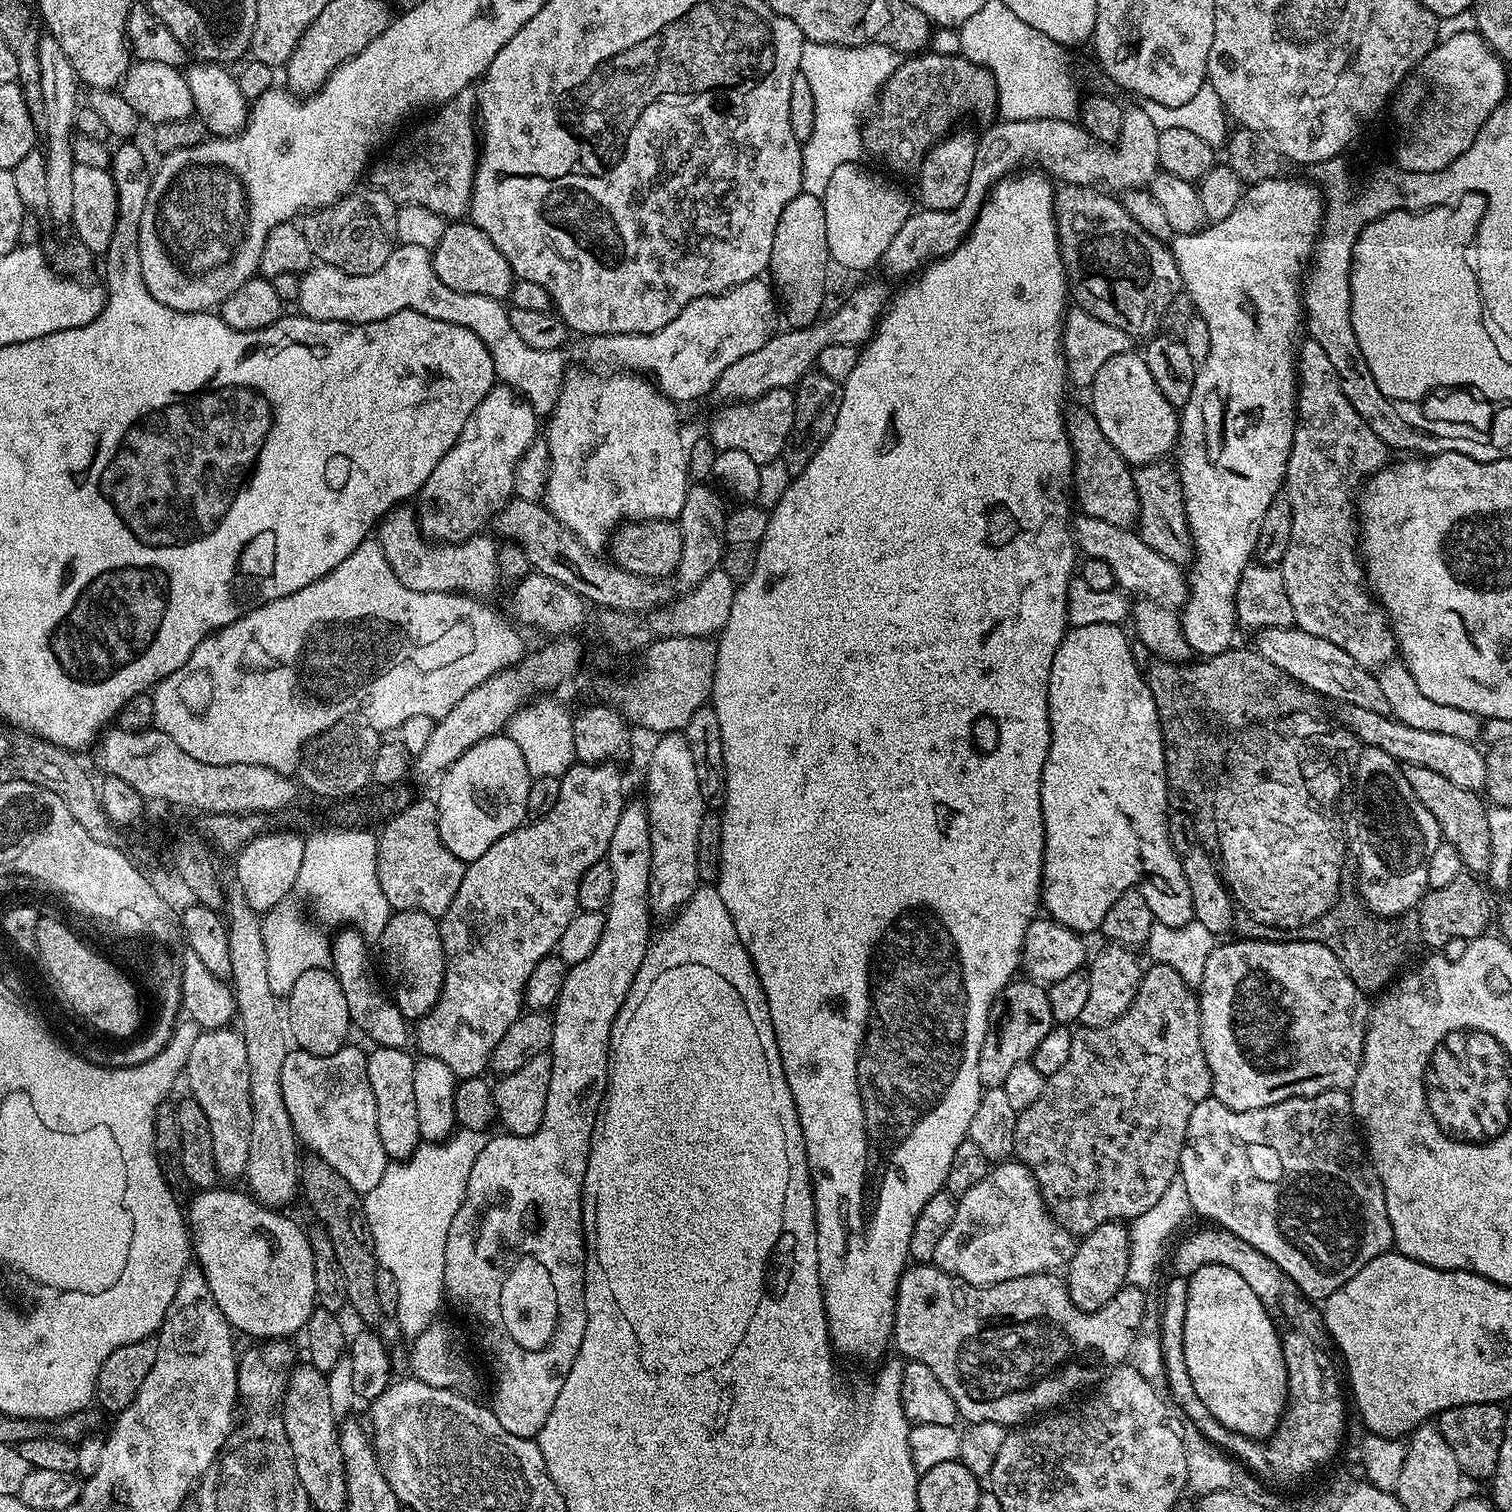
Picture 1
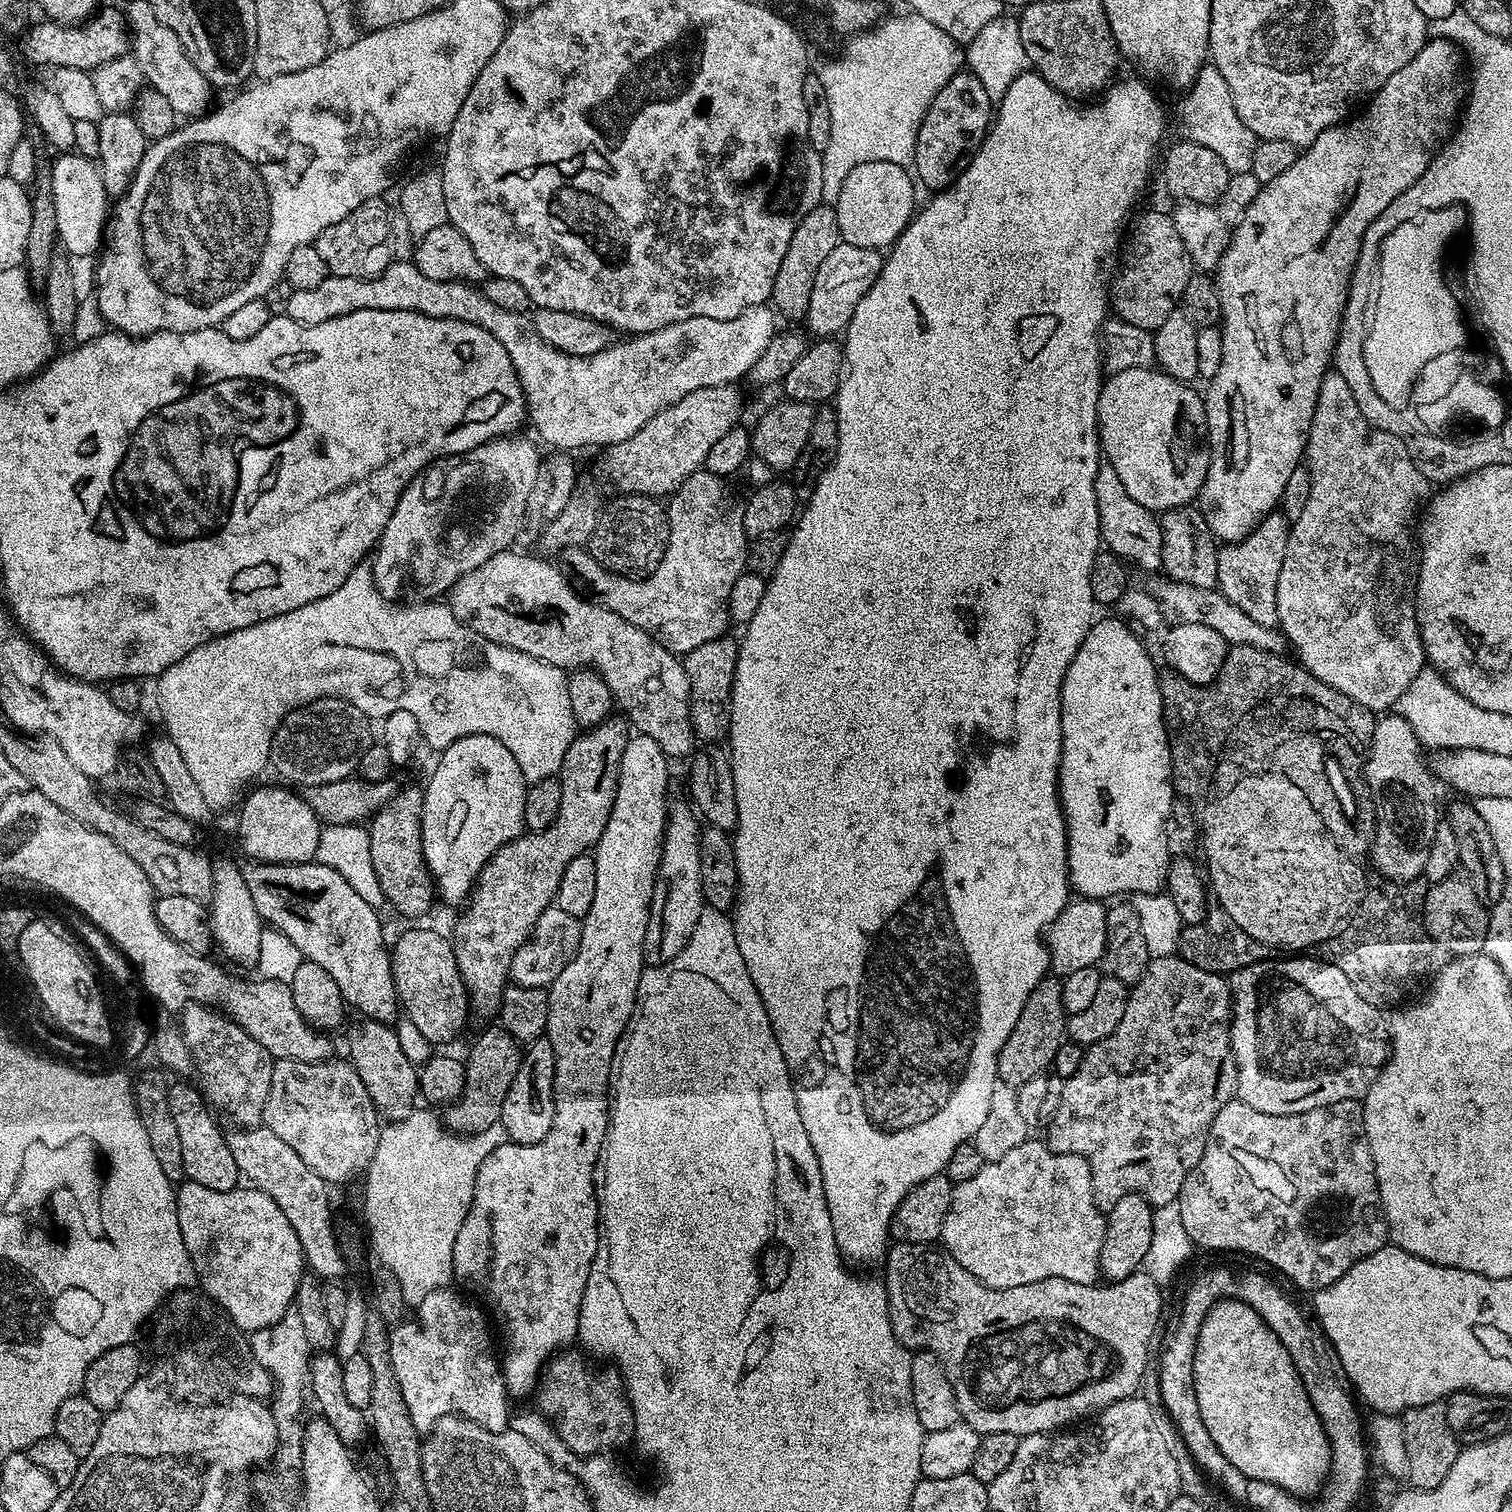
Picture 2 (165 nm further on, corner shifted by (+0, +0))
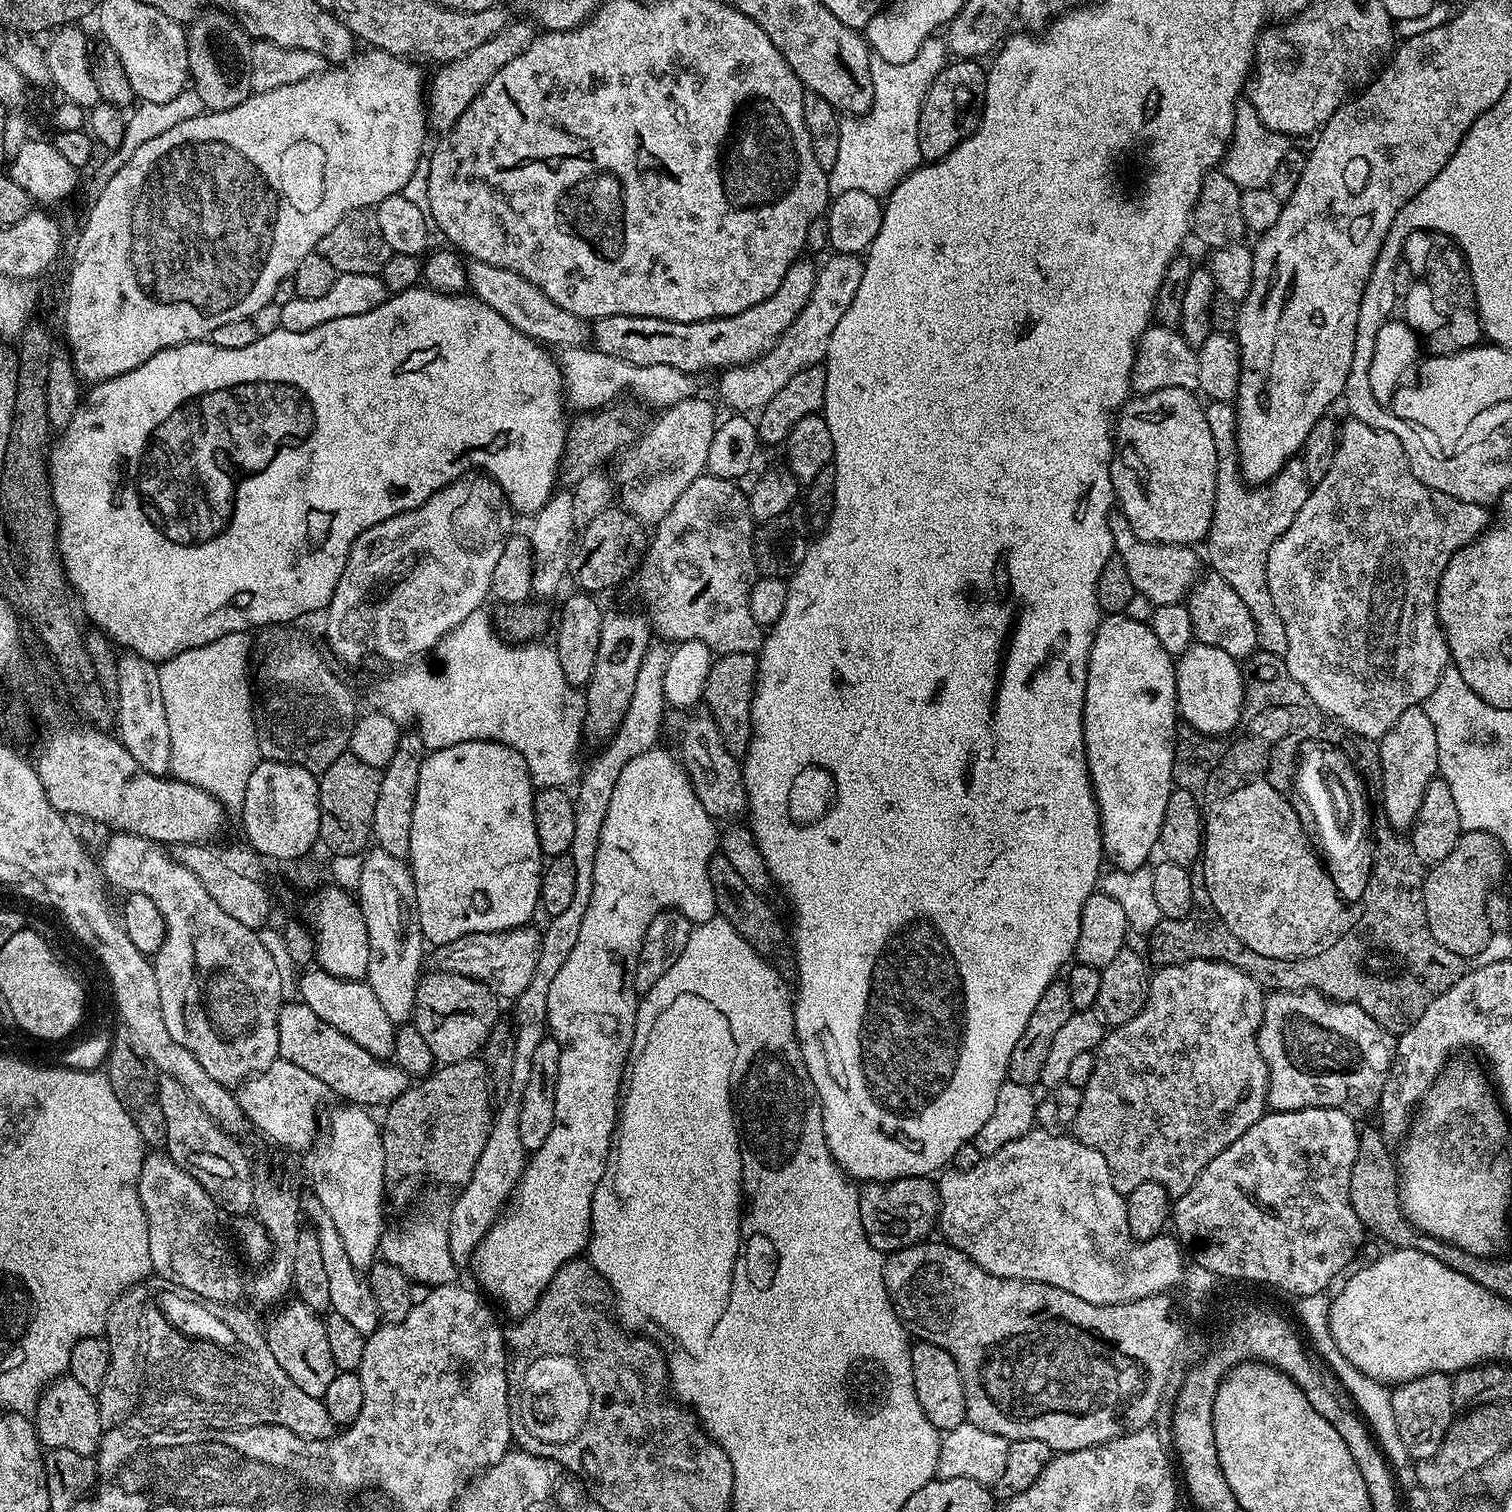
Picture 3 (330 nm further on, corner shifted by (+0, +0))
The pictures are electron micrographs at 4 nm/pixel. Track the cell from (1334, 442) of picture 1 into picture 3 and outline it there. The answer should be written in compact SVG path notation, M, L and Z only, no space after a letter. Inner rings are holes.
M1348 418L1345 424L1343 422L1339 425L1339 443L1325 477L1309 491L1294 522L1290 522L1285 532L1273 542L1268 559L1270 598L1274 598L1274 607L1278 609L1278 615L1286 625L1288 649L1283 656L1284 661L1292 677L1302 686L1302 690L1306 690L1306 694L1325 717L1337 716L1348 727L1345 729L1349 733L1378 742L1403 712L1423 705L1430 698L1434 686L1438 686L1438 678L1450 664L1448 643L1444 631L1440 629L1440 619L1436 613L1436 591L1440 585L1440 575L1446 570L1448 559L1459 548L1465 548L1489 527L1488 511L1483 504L1462 502L1450 494L1427 488L1414 474L1402 442L1394 434L1381 428L1371 428L1366 422L1355 418Z

